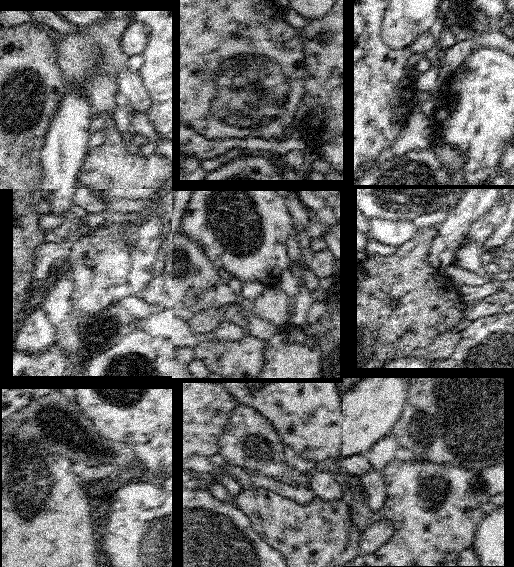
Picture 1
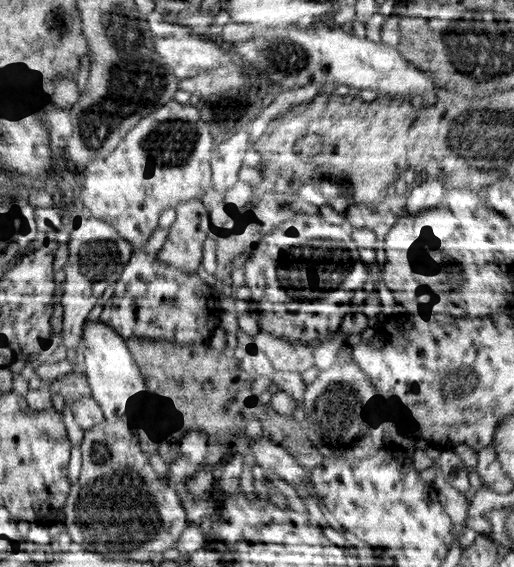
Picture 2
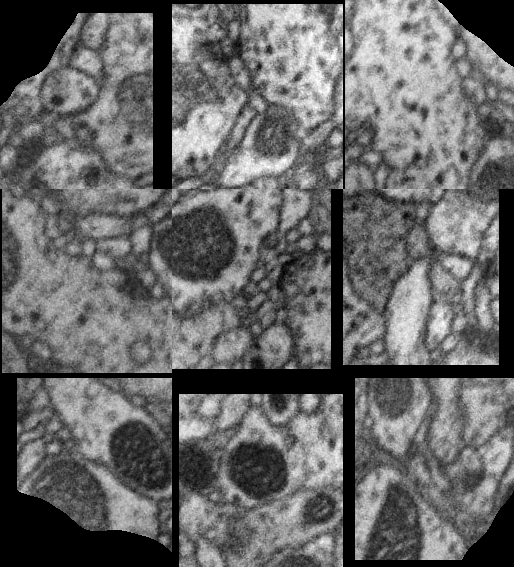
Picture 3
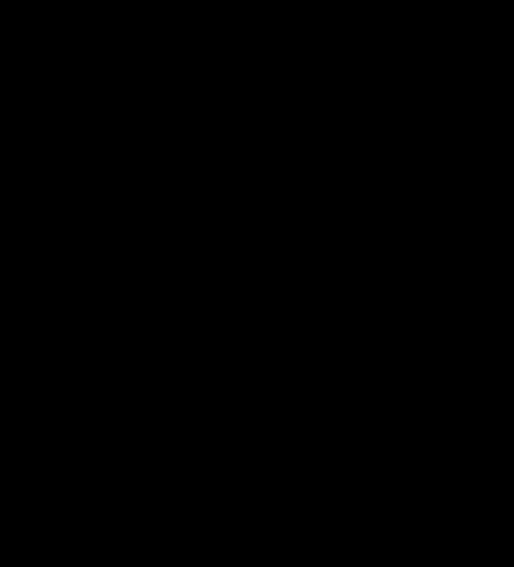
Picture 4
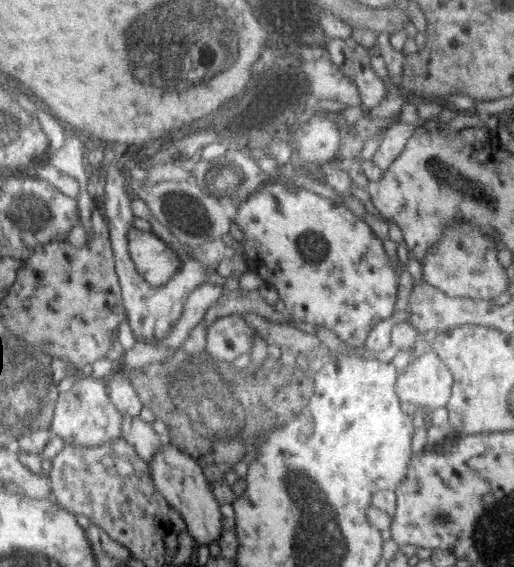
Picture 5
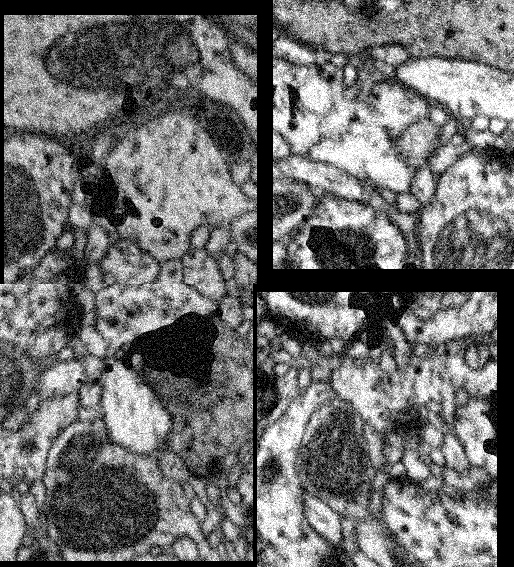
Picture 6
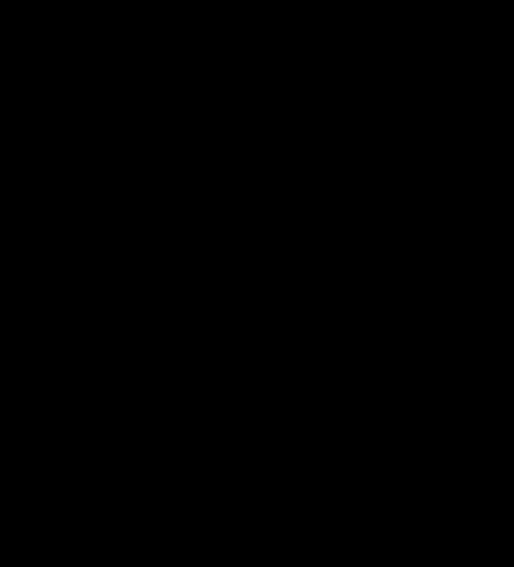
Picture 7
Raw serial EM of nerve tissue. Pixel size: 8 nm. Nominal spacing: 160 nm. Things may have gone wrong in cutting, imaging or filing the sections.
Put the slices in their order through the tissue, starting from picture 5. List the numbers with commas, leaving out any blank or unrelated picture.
5, 6, 1, 2, 3

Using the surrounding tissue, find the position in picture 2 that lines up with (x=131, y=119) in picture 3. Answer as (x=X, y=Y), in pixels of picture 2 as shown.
(x=466, y=357)

